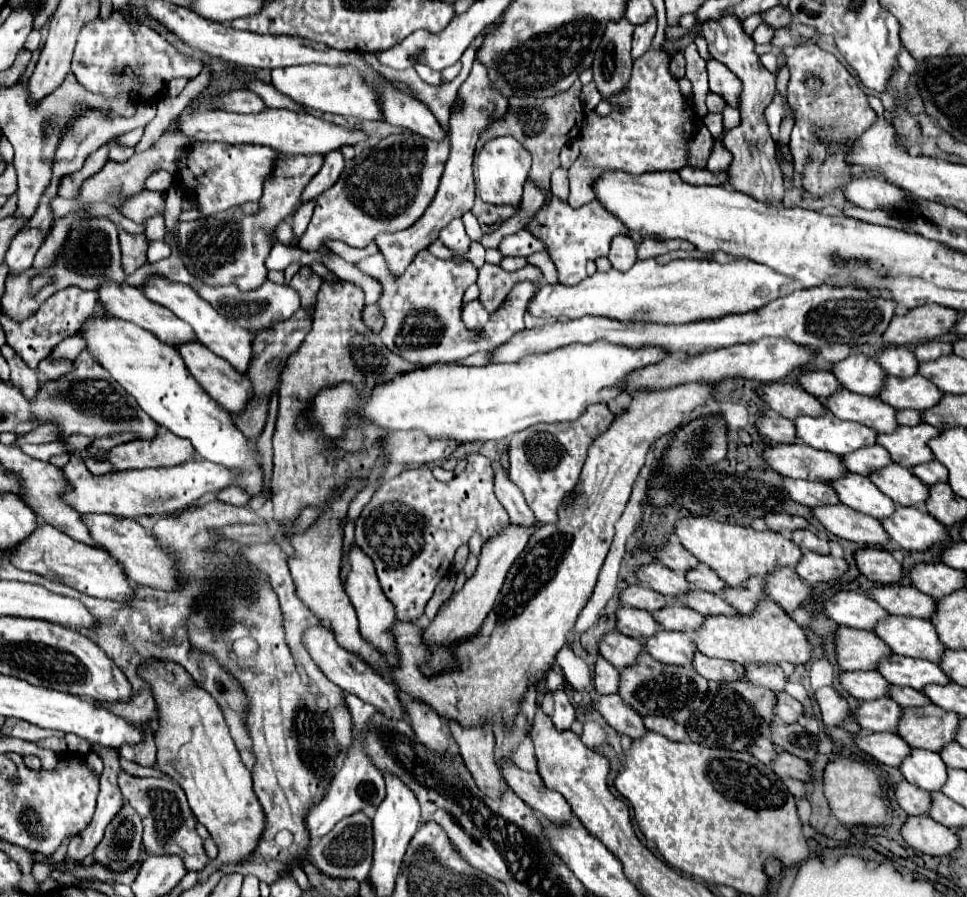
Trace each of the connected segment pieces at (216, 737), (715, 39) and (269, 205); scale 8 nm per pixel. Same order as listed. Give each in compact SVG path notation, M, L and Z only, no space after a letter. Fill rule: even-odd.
M147 660L139 664L137 674L151 686L157 704L159 728L155 730L155 744L159 770L181 784L195 818L209 830L219 848L217 858L201 870L201 878L209 878L217 866L245 862L261 840L265 812L251 788L251 772L241 760L217 702L213 702L213 696L199 686L181 664ZM165 670L173 672L173 682L165 680Z
M725 14L725 18L709 20L699 28L699 36L703 36L709 44L709 52L715 60L723 62L733 74L737 74L743 82L741 92L741 126L731 128L723 136L723 146L733 154L733 162L729 166L729 184L737 192L745 192L753 196L755 200L767 202L767 204L781 204L783 200L783 174L779 170L779 164L775 160L775 142L769 134L763 110L773 100L775 94L775 80L777 72L769 72L761 66L753 46L753 38L745 34L741 20L733 14Z
M281 154L281 158L277 158L277 166L273 168L273 174L269 174L269 180L265 180L263 186L263 196L259 200L259 210L253 214L243 214L241 206L233 206L233 210L223 210L221 214L215 216L207 216L207 218L199 218L193 222L181 222L179 224L179 250L181 250L181 260L185 264L185 268L203 284L209 286L223 286L223 284L235 284L239 290L253 290L257 286L261 286L267 280L267 266L265 266L265 258L269 256L269 250L273 248L275 240L273 240L273 232L275 228L287 220L289 216L295 214L295 210L299 206L295 206L295 202L301 202L301 194L305 190L305 186L309 184L309 180L319 172L323 164L323 158L317 154L293 154L293 158L289 158L287 154Z

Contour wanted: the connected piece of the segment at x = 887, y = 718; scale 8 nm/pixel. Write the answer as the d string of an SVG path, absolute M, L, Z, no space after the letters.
M881 698L873 702L863 702L853 716L865 730L895 732L897 722L901 718L901 706L891 698Z

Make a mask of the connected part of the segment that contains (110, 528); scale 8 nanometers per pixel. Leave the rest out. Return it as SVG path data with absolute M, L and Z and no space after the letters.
M81 514L81 518L85 526L89 526L91 538L99 542L99 546L123 566L125 576L131 582L161 588L161 590L177 588L177 568L173 558L169 558L163 552L163 548L153 540L153 536L149 536L135 520L117 518L113 514Z

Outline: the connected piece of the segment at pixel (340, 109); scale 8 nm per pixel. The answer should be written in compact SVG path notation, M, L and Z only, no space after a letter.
M307 64L307 66L277 68L277 70L271 70L271 84L279 92L283 92L291 100L307 108L315 108L315 110L331 112L331 114L355 116L363 120L381 120L381 110L379 110L373 88L351 66L331 68L323 64Z

